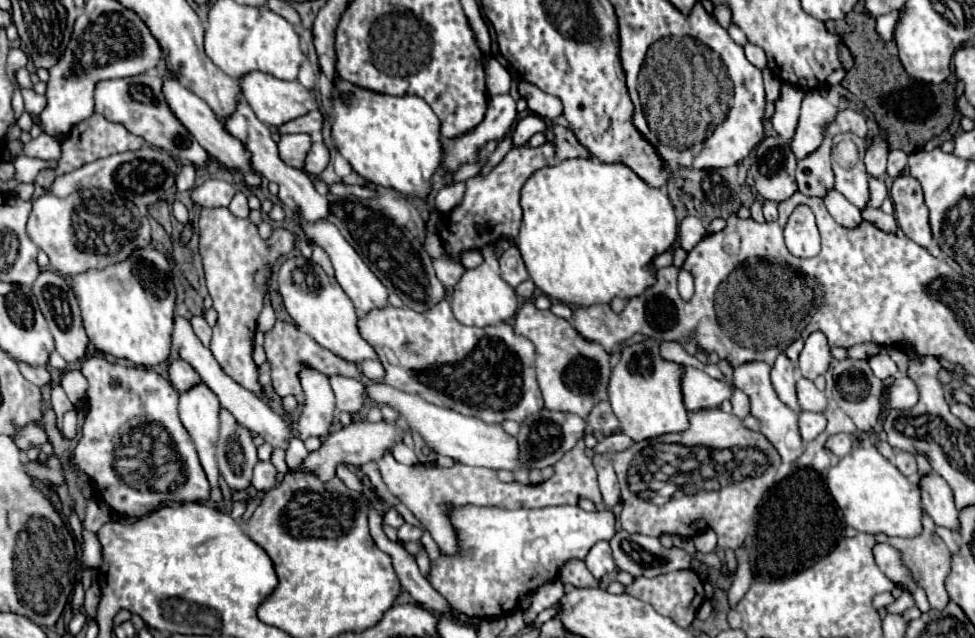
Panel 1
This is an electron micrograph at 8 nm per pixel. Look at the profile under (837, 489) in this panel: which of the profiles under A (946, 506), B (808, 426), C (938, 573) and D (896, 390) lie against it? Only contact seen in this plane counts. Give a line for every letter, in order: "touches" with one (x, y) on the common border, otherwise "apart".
A: touches (919, 495)
B: apart
C: touches (901, 536)
D: apart

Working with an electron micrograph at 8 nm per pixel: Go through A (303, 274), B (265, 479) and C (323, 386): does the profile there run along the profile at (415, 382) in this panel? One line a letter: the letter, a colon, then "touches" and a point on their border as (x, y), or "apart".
A: touches (365, 340)
B: apart
C: apart

